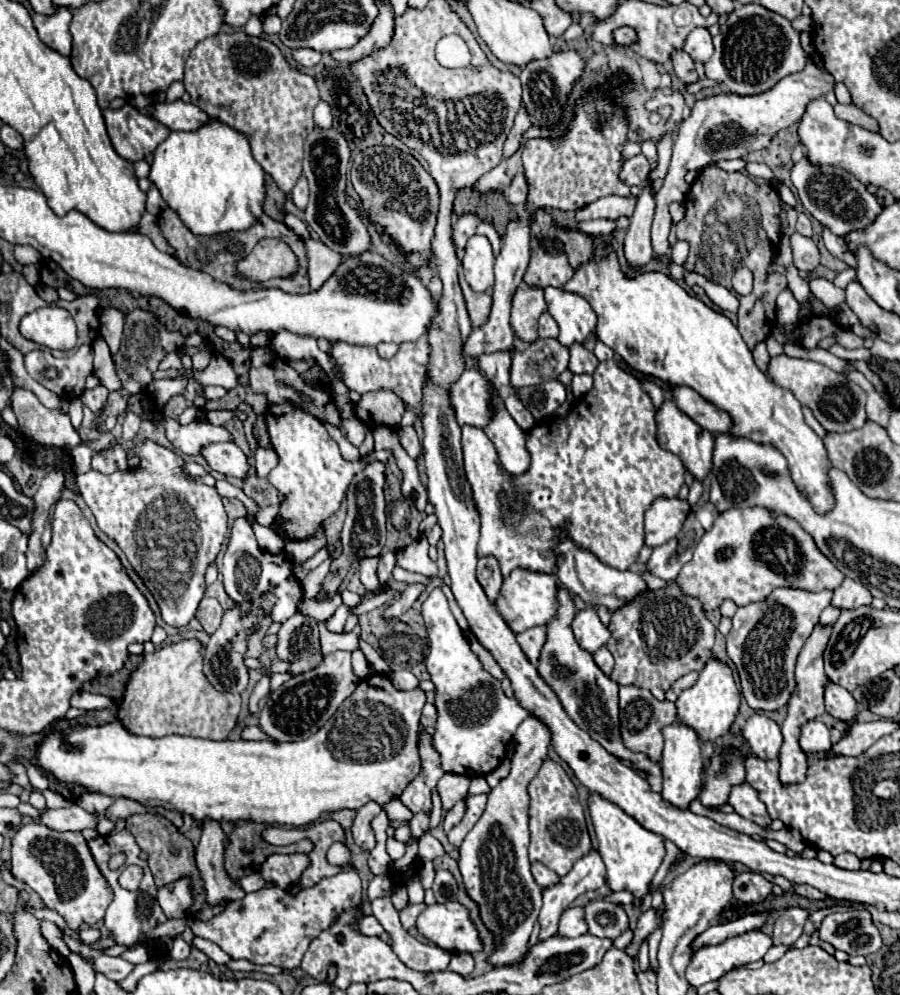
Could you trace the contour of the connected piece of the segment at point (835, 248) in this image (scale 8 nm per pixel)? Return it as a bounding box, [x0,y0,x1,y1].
[824,229,856,267]

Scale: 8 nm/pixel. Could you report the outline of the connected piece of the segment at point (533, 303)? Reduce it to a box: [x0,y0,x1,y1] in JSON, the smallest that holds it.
[512,287,546,343]

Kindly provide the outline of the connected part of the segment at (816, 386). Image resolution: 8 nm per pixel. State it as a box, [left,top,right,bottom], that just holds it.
[768,353,866,433]

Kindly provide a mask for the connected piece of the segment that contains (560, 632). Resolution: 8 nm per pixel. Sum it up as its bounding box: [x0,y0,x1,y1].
[538,587,662,791]

